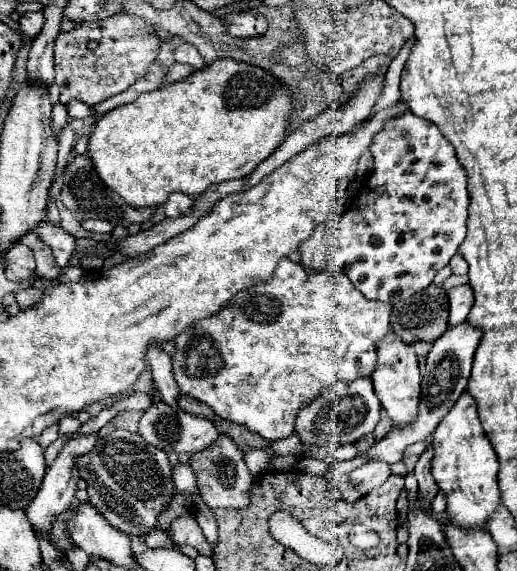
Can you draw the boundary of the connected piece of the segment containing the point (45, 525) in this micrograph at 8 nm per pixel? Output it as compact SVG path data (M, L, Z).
M96 434L78 436L78 438L68 440L66 446L60 450L56 462L46 468L46 476L44 476L44 480L42 480L42 486L40 486L36 498L34 498L34 500L30 502L30 506L26 508L28 520L30 520L46 538L48 538L48 532L50 532L50 522L52 522L60 512L64 512L68 506L72 506L72 502L76 502L74 492L76 492L78 472L74 470L74 456L78 456L78 452L88 452L90 448L94 448L94 440L96 440Z

